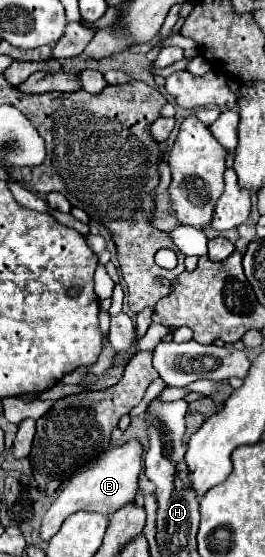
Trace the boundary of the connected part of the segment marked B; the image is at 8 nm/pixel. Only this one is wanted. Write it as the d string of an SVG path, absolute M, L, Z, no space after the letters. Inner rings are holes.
M131 439L123 445L111 447L103 457L93 463L87 471L75 475L65 489L59 493L59 497L49 507L47 515L43 517L41 525L41 539L49 541L63 525L63 521L77 511L99 511L101 515L111 515L117 509L125 507L125 503L131 503L137 495L137 479L141 473L141 457L143 457L143 445L137 439Z

